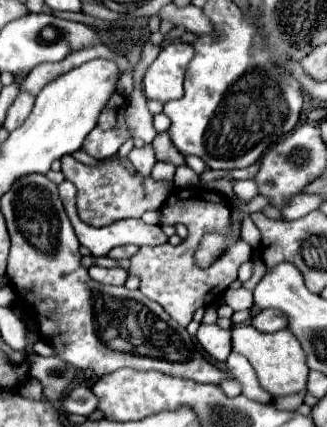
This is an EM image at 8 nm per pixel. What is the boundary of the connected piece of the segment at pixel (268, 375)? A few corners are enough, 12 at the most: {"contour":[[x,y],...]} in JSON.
{"contour":[[231,330],[247,357],[273,397],[307,385],[303,349],[291,331]]}

